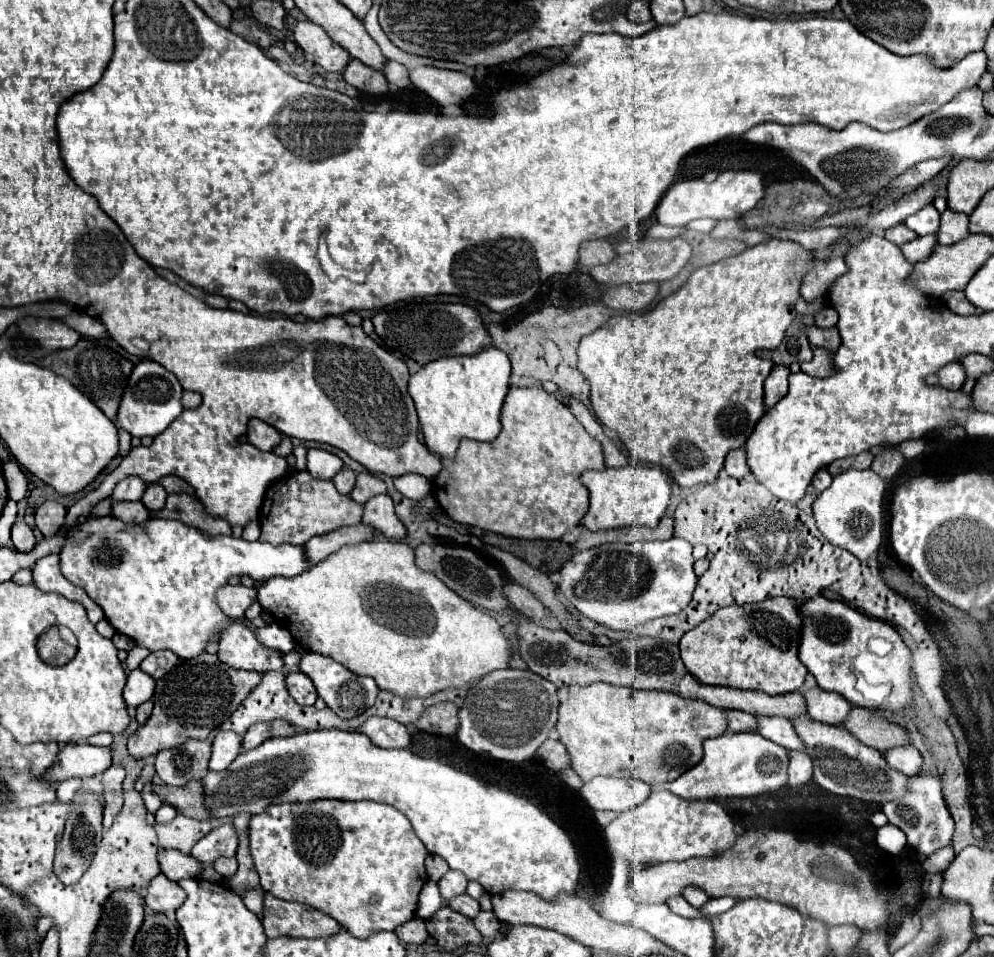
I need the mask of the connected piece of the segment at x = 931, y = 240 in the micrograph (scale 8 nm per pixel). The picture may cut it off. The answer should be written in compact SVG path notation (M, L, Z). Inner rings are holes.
M927 234L927 236L919 236L919 238L911 240L909 244L903 244L901 252L911 264L917 264L919 260L925 260L933 252L935 244L937 244L937 236L935 234Z

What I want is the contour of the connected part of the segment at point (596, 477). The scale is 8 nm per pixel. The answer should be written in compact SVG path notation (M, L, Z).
M623 466L623 468L605 468L601 472L587 470L579 476L583 486L589 490L589 510L581 520L581 526L597 532L623 526L655 526L663 518L669 496L671 480L657 466Z

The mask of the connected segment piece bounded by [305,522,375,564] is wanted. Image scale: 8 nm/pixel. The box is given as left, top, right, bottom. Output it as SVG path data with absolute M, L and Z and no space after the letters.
M355 524L355 526L347 526L347 528L339 528L335 532L327 532L323 536L315 536L305 544L307 550L307 558L311 564L317 564L321 560L325 560L329 554L337 552L343 546L349 544L359 544L359 542L369 542L373 540L375 530L369 528L367 524Z

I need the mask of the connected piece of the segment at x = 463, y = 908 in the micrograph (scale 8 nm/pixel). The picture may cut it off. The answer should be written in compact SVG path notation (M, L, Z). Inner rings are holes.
M461 894L461 896L453 898L453 900L449 902L449 906L451 906L455 912L465 914L467 918L475 918L475 916L477 916L477 912L481 910L481 908L479 908L479 902L477 902L475 898L467 896L467 894Z

